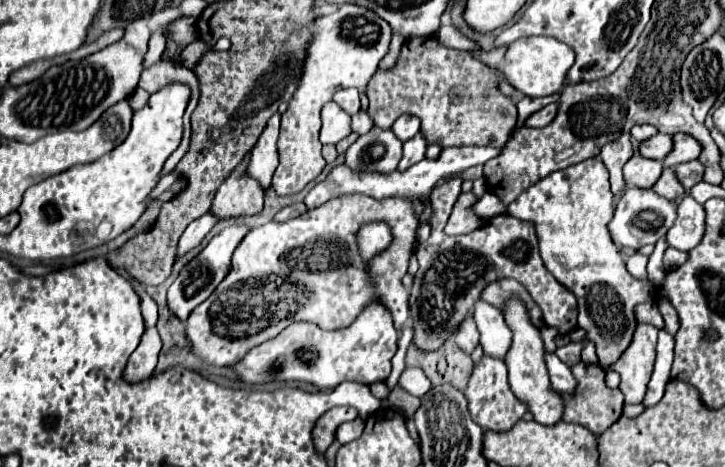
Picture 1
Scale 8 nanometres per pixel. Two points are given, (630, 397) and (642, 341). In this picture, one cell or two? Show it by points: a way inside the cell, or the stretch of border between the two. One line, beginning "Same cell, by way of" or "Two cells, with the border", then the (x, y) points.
Same cell, by way of (636, 393), (637, 359)

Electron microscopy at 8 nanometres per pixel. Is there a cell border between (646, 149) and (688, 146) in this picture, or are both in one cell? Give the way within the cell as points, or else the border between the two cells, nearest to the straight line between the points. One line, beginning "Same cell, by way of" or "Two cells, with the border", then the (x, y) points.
Two cells, with the border (662, 161), (673, 151), (673, 135)

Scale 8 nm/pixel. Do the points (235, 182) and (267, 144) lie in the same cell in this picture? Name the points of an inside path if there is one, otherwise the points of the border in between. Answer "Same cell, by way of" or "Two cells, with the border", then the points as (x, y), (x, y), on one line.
Two cells, with the border (250, 152), (247, 174), (251, 178), (255, 178), (265, 189)

